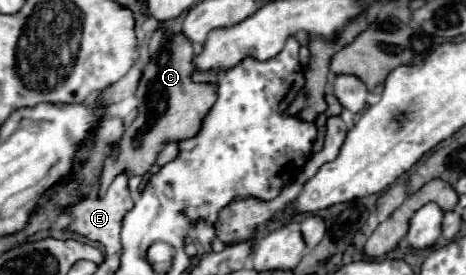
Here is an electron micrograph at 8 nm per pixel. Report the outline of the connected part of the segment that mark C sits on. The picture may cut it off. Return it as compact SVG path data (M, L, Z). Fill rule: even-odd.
M169 32L155 56L151 56L143 76L139 80L139 88L135 92L139 100L139 116L135 122L123 132L123 138L113 146L111 156L105 160L105 170L101 178L99 196L107 190L111 180L127 172L129 176L143 176L151 170L157 160L157 154L165 148L167 142L187 140L195 136L217 100L217 92L213 84L195 84L191 80L191 54L193 46L181 32Z

